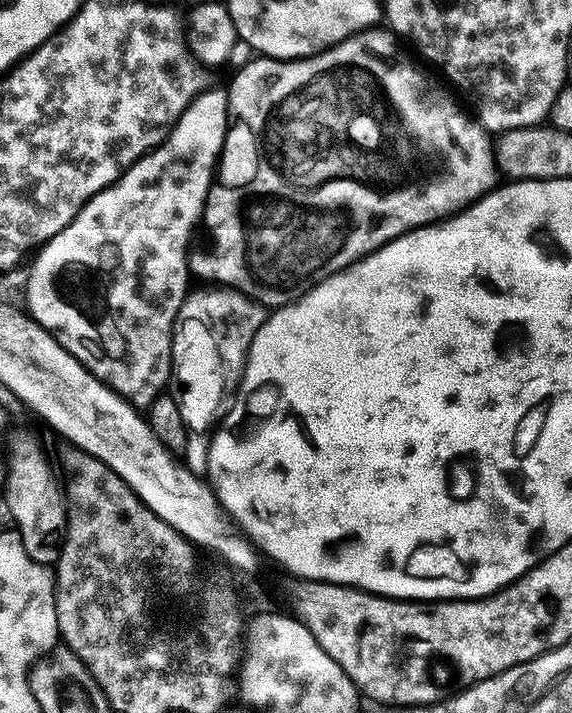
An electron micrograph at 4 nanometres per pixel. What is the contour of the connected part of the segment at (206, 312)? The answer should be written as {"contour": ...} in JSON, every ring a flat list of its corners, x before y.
{"contour":[[223,286,200,287,204,288,198,289,197,292,196,289,189,291,188,297,182,302,180,312,176,315,176,331,172,334,172,374,170,377,172,385,170,388,170,395,178,402,178,414,182,414,182,422,188,427,189,433,191,433,193,437,204,435,204,437,207,437,209,433,213,431,214,425,218,420,218,413,221,411,222,405,225,403,224,395,226,395,227,392,228,395,235,393,240,382,240,375,244,372,244,363,248,357,248,351,254,342,254,334,258,334,258,330,264,325,266,319,266,309,264,305,259,304,257,300,251,300,246,293,238,291,237,288,226,288]]}

